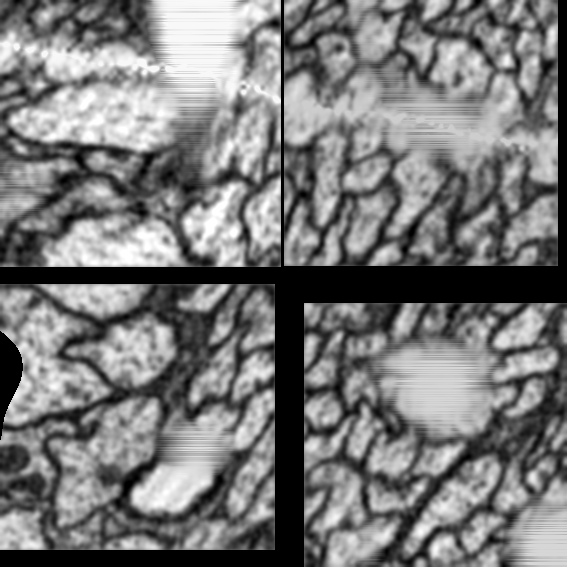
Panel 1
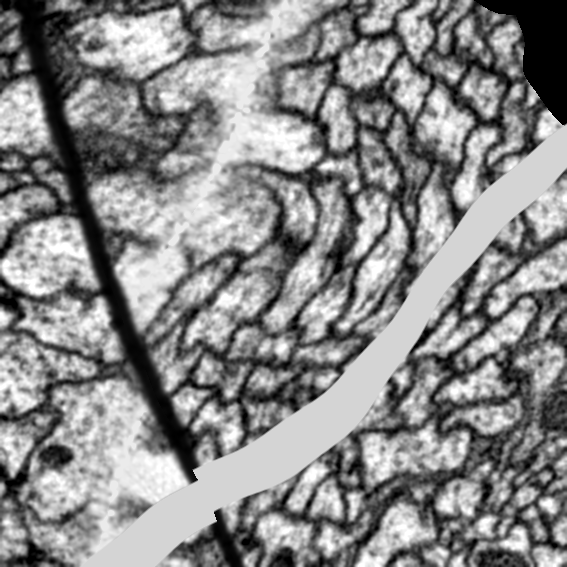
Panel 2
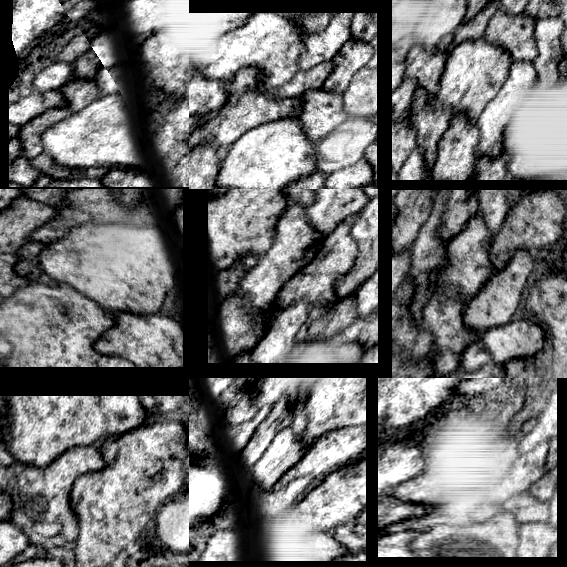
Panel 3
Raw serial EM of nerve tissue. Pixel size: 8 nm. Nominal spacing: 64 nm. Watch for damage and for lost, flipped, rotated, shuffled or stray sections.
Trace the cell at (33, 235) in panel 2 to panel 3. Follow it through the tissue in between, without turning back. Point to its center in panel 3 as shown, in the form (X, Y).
(112, 267)

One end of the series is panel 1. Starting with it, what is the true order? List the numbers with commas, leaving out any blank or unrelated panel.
1, 3, 2

